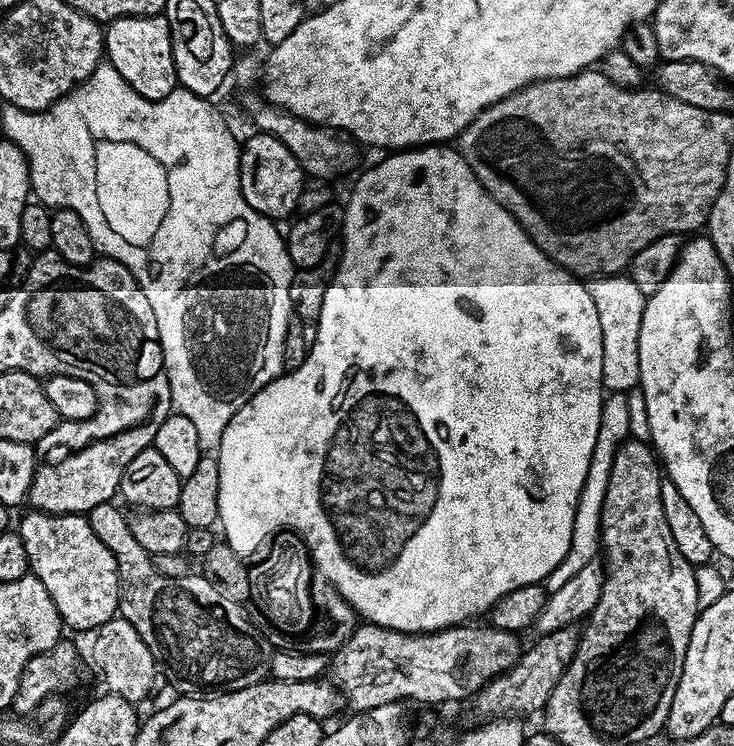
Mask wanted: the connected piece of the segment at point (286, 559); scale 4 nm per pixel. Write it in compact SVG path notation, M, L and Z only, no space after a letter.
M291 530L281 531L271 537L267 548L268 553L256 565L253 563L248 569L252 595L257 601L260 599L260 612L269 620L267 623L271 627L278 629L279 632L287 636L299 637L313 627L312 616L314 620L314 609L312 606L312 595L310 594L310 582L312 581L314 565L311 555L303 538Z

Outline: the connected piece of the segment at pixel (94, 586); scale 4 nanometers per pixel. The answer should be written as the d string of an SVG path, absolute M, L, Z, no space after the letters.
M28 510L20 520L18 531L23 544L26 545L26 558L31 575L38 577L42 586L46 586L50 598L54 598L54 606L58 610L61 621L67 627L69 624L80 632L91 633L114 619L120 607L118 566L114 554L104 545L102 538L94 534L87 515L55 516L49 512Z

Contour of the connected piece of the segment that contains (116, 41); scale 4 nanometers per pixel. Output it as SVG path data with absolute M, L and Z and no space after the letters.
M163 14L158 16L123 16L111 21L103 29L103 51L106 53L107 63L112 64L114 70L118 70L118 74L122 74L122 78L126 78L130 87L138 94L142 94L142 98L161 100L178 87L174 54L172 53L172 35L168 19Z

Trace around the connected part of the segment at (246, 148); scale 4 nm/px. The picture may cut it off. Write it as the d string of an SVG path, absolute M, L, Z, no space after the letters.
M257 131L240 150L240 189L242 198L257 212L273 222L287 221L297 211L299 196L306 187L306 177L298 158L270 134Z

